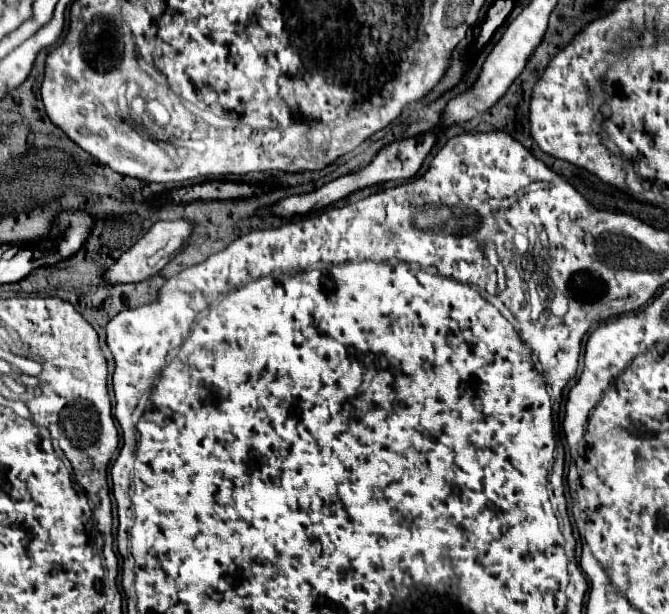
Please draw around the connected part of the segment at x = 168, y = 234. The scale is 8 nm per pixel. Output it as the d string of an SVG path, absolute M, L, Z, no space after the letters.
M185 219L157 221L131 249L127 249L113 265L107 267L107 271L103 273L103 285L113 287L113 285L125 285L125 283L139 283L157 275L169 263L169 259L185 245L191 231L193 227Z

